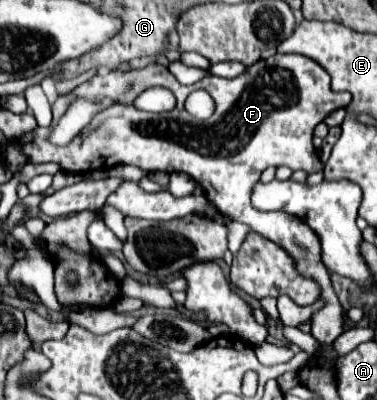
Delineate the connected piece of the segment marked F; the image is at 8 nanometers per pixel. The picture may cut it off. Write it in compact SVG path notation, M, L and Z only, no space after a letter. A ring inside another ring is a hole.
M274 54L272 58L266 60L258 60L256 64L248 66L246 72L234 80L228 78L220 78L220 76L208 76L192 86L184 86L180 84L166 66L146 66L142 70L132 70L128 74L120 74L120 72L108 72L108 74L96 74L90 82L78 86L74 92L59 96L52 105L52 124L49 128L38 126L34 132L24 134L16 144L22 148L22 152L28 156L30 162L56 162L60 164L64 170L68 172L90 172L90 170L102 170L102 168L112 168L114 164L132 164L132 166L140 166L148 172L160 170L160 172L186 172L188 176L192 176L196 180L198 186L202 186L202 190L206 192L206 198L218 208L220 214L224 214L226 218L234 220L234 222L242 222L246 226L250 226L254 232L262 234L264 238L276 242L280 248L284 248L296 262L298 274L302 276L310 276L312 280L318 282L318 286L322 288L320 298L324 300L324 306L320 310L316 310L310 320L334 320L334 332L336 338L344 332L344 308L338 302L338 296L332 288L330 282L330 274L324 268L322 260L320 260L320 242L314 234L312 228L308 228L306 222L298 220L296 216L290 216L286 212L260 212L250 204L250 194L252 194L252 186L258 182L260 174L264 168L268 166L288 166L292 170L304 170L306 174L312 172L320 172L322 170L322 162L318 158L318 152L312 144L312 132L316 128L316 124L320 124L330 112L344 108L346 104L350 104L352 96L350 92L332 92L330 88L330 74L316 64L314 60L300 56L300 54ZM140 86L164 86L168 88L174 96L176 96L176 108L172 112L164 112L164 114L150 114L150 112L140 112L136 108L130 106L130 102L134 100L134 92L140 90ZM204 88L216 102L216 112L212 114L212 118L208 118L206 122L192 118L186 110L184 110L184 100L188 98L190 92ZM75 98L92 98L92 100L102 100L102 98L112 98L114 106L104 108L102 112L98 112L98 116L94 116L90 120L88 126L82 128L82 132L68 144L68 146L54 146L48 142L48 134L60 118L68 110L69 105Z

